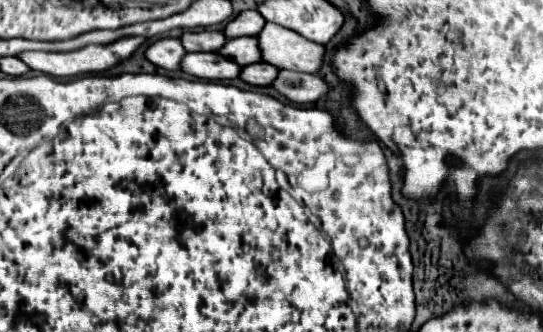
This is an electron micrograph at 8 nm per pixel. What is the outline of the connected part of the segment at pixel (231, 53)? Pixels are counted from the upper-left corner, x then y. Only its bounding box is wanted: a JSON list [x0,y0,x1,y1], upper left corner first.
[218,37,262,67]

